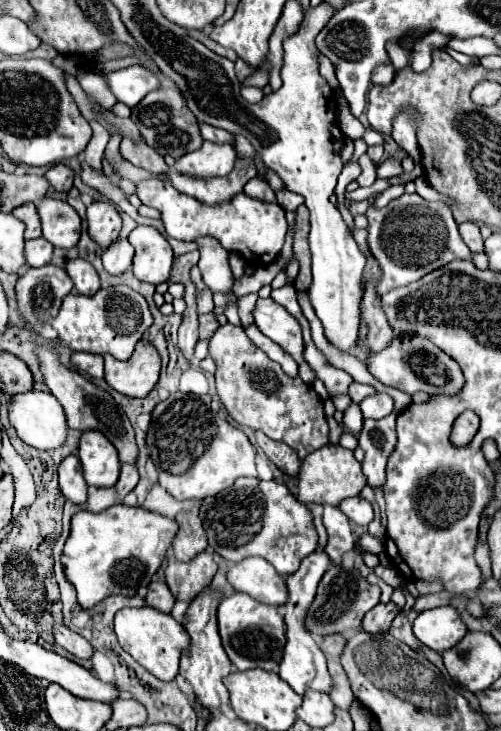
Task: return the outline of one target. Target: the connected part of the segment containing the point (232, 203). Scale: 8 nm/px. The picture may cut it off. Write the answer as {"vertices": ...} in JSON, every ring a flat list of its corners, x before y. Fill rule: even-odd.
{"vertices":[[150,178,136,184,136,196,142,200,142,204,162,212,162,222,166,226,168,236,186,242,196,242,202,236,210,236,216,238,228,252,246,254,244,256,246,262,256,262,260,258,262,260,266,258,266,264,274,262,282,250,284,236,288,230,284,210,278,204,260,202,258,198,252,198,244,192,236,194,228,202,208,206,206,202,200,202,192,196,178,192,168,180]]}

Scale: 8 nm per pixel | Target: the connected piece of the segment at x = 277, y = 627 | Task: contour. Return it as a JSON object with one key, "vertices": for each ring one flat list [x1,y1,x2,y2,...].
{"vertices":[[234,592,226,596,218,606,218,628,222,636,222,646,230,662,238,670,262,668,268,672,276,672,276,666,280,664,286,646,286,626,278,606,262,604,244,592]]}

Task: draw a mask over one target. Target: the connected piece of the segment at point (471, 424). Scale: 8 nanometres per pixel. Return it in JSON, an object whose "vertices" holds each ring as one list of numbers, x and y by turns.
{"vertices":[[468,410,468,412,460,414,458,420,454,422,450,438,452,438,452,442,456,442,456,446,464,446,474,438,476,430,478,430,478,418,476,418,476,414,472,414]]}

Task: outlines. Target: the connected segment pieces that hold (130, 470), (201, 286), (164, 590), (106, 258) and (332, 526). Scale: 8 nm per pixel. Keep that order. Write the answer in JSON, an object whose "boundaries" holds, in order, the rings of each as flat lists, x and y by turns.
{"boundaries":[[[122,464,122,472,120,472,120,478,116,482,116,490,118,490,118,496,124,498,130,490,134,490,138,484,138,468,136,464]],[[198,266,192,268,190,272,192,276,192,282,196,284,196,302,198,302,198,314,206,314,206,312,212,312,212,290,204,284,202,276,200,276,200,270]],[[150,582,144,600,146,600,148,606,152,606,152,608,164,612,164,614,168,614,172,604,174,604,174,596,170,594,166,582]],[[118,238,116,242,112,242,112,246,108,246,102,254,106,272,114,274,114,276,128,270,132,266,132,258,134,258,134,250,126,238]],[[324,506,324,526,328,532,328,544,326,554,334,560,334,564,340,564,340,558,344,552,354,548,354,536,350,528,350,520,344,512,338,510,338,506]]]}

